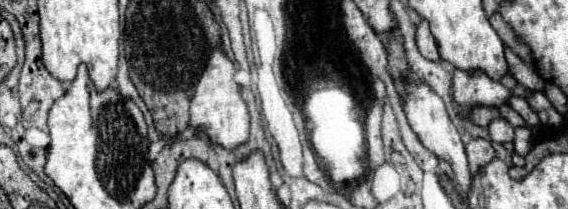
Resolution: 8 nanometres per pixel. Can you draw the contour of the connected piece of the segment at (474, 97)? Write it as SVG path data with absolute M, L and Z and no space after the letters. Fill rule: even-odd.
M454 70L454 80L452 80L452 90L454 90L454 100L460 108L460 114L466 118L470 106L494 106L500 110L500 116L506 118L514 128L526 126L524 118L512 110L510 102L510 90L502 86L500 82L494 82L482 72L476 72L474 76L468 76L462 70Z

